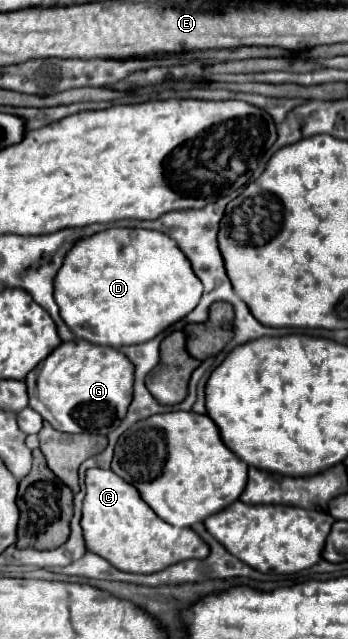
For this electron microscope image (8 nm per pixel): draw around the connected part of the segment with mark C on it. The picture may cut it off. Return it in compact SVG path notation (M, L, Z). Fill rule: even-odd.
M91 468L85 486L87 494L83 500L81 526L87 550L105 558L117 570L153 574L189 558L209 556L209 546L191 528L175 528L157 518L157 514L143 502L137 488L127 484L113 470Z

